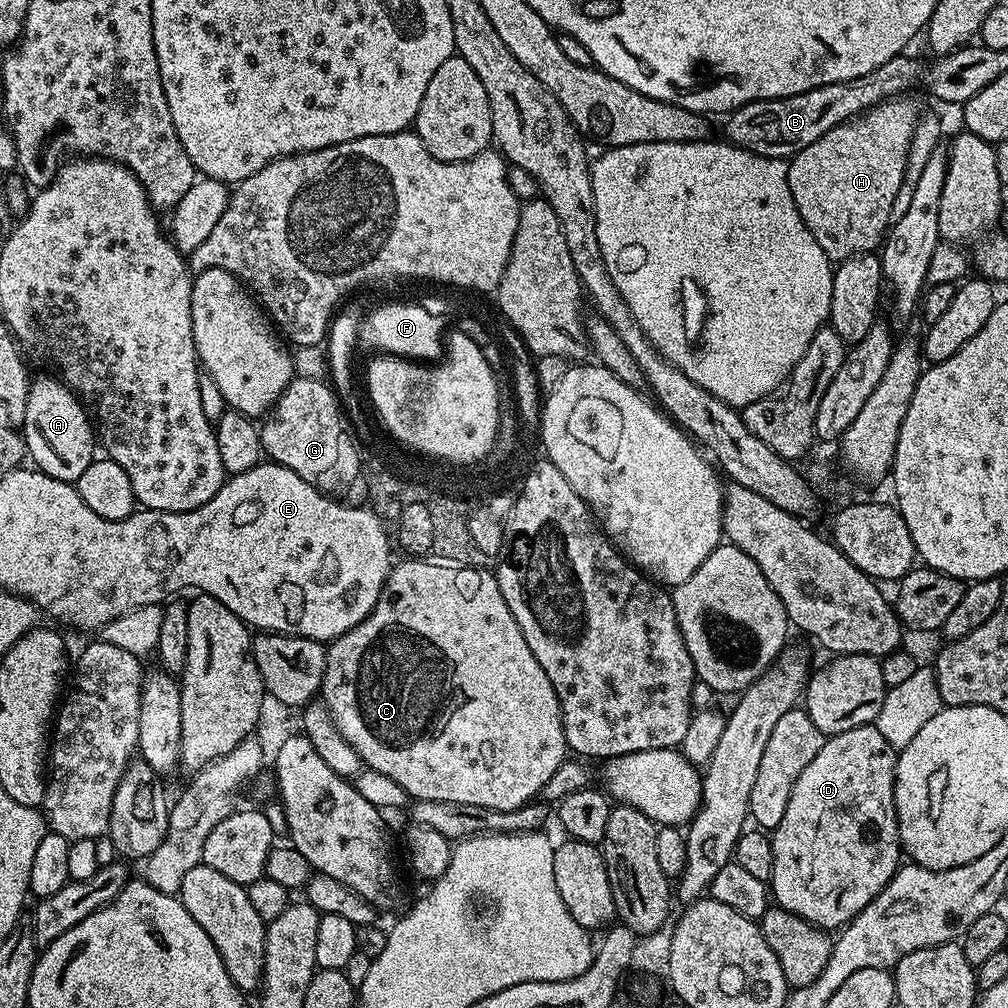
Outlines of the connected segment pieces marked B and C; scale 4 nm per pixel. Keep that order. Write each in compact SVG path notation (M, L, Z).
M908 55L895 56L878 66L877 70L850 82L831 83L829 86L815 87L814 90L782 99L747 103L725 119L725 139L760 156L789 159L837 125L855 115L861 115L887 98L901 95L908 90L904 88L914 85L918 80L918 62Z
M427 558L408 559L412 560L404 560L401 564L399 561L393 567L388 575L386 598L376 603L372 613L327 645L326 670L320 687L324 705L330 710L334 726L338 726L342 738L354 746L361 765L378 770L378 774L386 774L386 778L394 778L394 782L398 782L413 801L454 802L503 812L523 808L543 793L546 782L554 775L554 770L562 766L570 752L562 726L558 694L550 678L546 678L546 670L538 666L538 658L534 658L530 646L526 646L526 638L522 638L522 630L514 614L510 614L510 606L506 606L506 598L502 598L502 590L498 590L496 577L489 569L457 566L451 562L435 564Z

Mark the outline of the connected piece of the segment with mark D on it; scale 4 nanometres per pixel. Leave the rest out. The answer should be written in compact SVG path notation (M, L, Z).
M872 724L858 726L854 730L846 730L842 734L829 736L825 739L822 750L818 750L814 762L810 762L810 766L806 766L806 770L802 770L802 774L798 774L798 782L794 782L794 790L790 790L790 802L786 802L786 814L782 814L782 822L778 822L778 826L770 836L773 848L770 896L779 907L785 908L787 912L802 918L808 924L813 924L815 928L839 930L845 924L849 924L890 883L892 875L902 864L900 827L894 806L897 755L897 749L892 748L890 742L886 742L886 738L882 738L882 734Z

